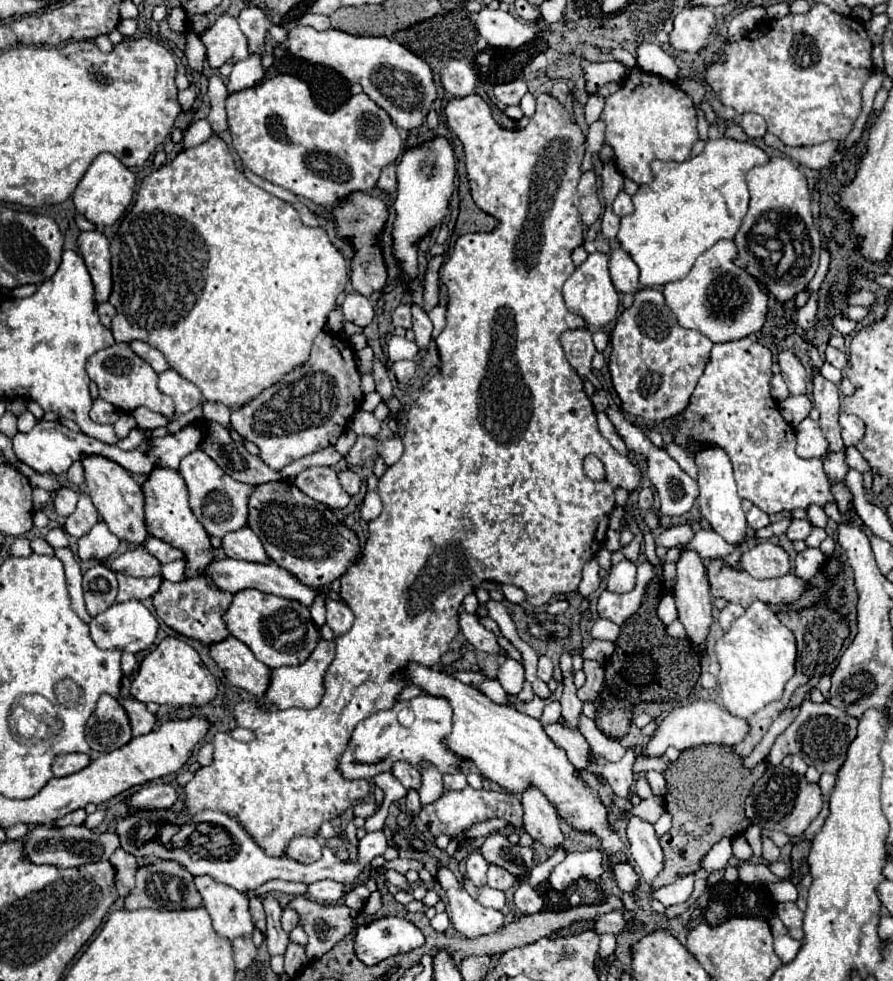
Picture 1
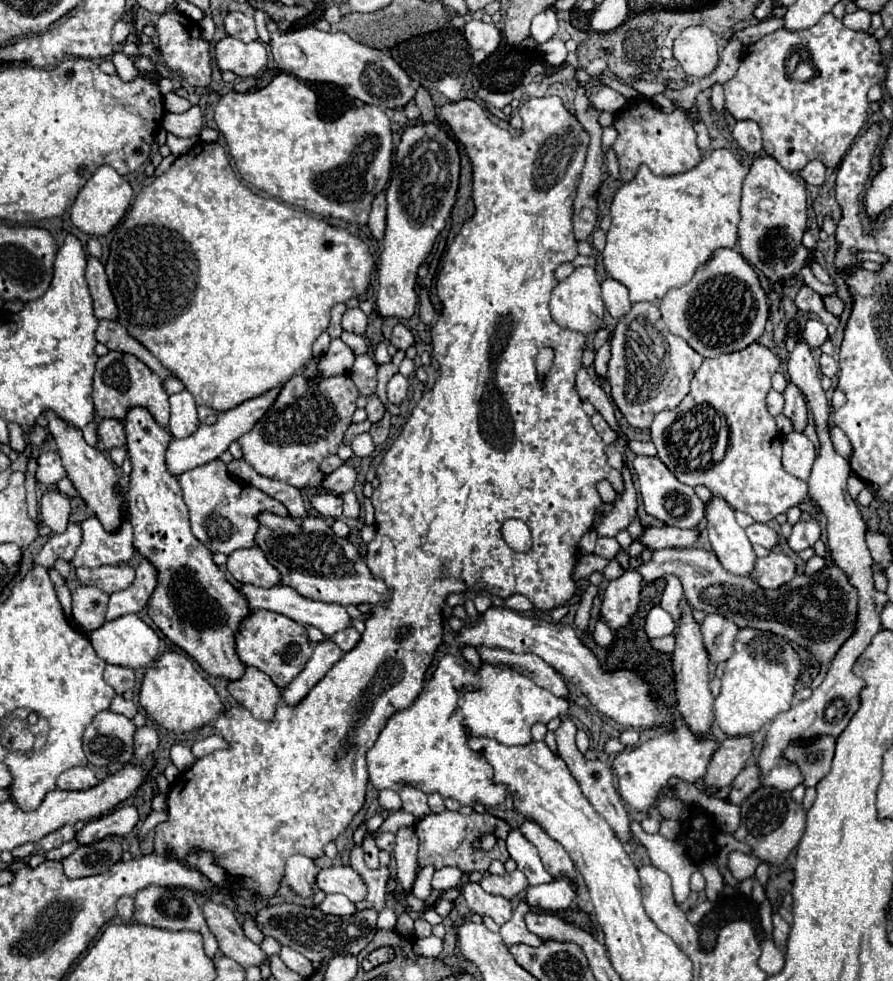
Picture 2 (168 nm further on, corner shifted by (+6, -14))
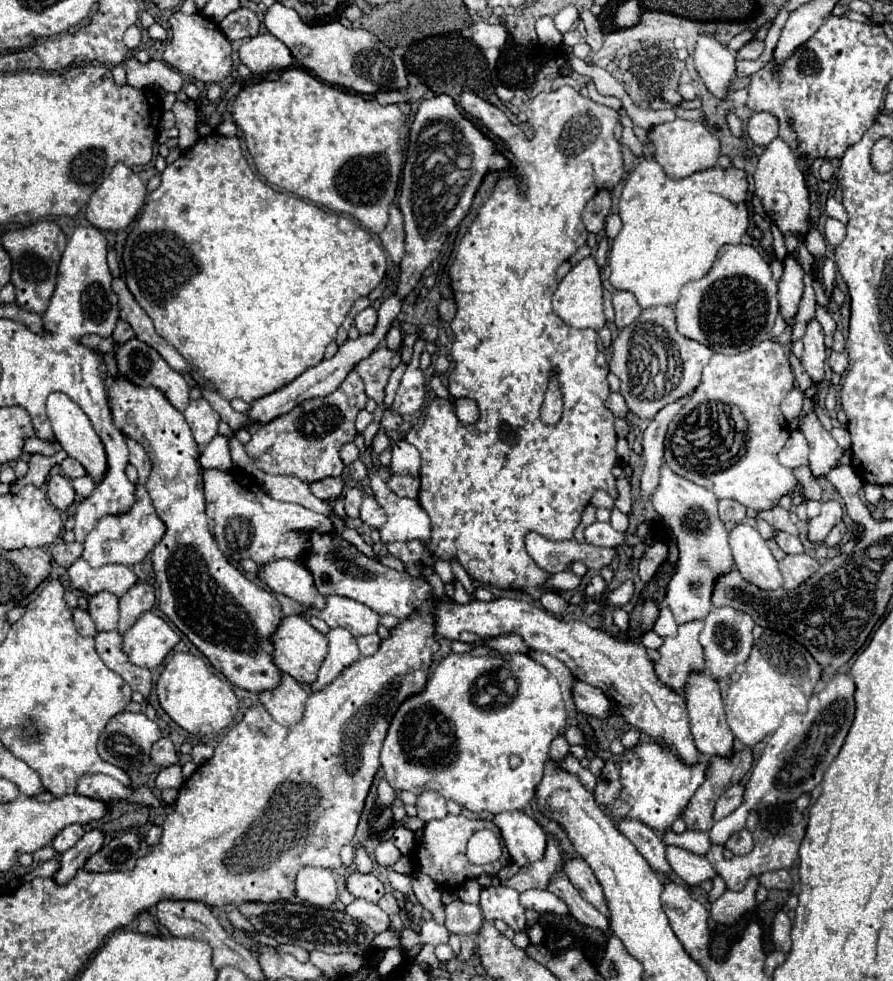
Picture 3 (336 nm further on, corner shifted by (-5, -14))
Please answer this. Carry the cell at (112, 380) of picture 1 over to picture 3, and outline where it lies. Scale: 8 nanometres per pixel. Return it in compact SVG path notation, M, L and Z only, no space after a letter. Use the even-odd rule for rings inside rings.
M132 338L126 344L122 344L116 350L116 366L118 366L118 374L124 376L126 380L130 380L132 384L136 384L136 386L154 386L154 388L158 388L158 390L162 390L166 394L166 398L170 400L170 404L176 410L180 410L180 412L186 410L186 406L188 406L188 390L190 390L186 380L176 370L172 370L164 362L164 358L154 348L150 348L148 344L140 342L138 338Z

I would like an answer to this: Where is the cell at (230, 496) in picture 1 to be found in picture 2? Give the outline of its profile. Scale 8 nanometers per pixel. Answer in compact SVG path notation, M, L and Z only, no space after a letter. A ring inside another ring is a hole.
M221 460L197 466L179 476L183 498L191 514L191 530L199 542L203 542L211 552L231 554L239 548L255 548L255 534L259 530L257 516L263 512L273 512L279 516L289 516L287 508L273 496L249 486L239 484L227 474L227 466Z

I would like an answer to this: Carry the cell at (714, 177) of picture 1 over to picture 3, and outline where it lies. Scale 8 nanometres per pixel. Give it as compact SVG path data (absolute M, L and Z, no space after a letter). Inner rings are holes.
M640 160L634 172L628 176L620 196L620 218L622 230L612 240L608 266L612 270L610 282L616 290L630 290L642 308L652 306L674 306L680 288L686 282L700 280L714 264L718 250L724 244L740 244L748 230L748 180L742 168L708 168L688 178L672 180L664 174L656 160Z

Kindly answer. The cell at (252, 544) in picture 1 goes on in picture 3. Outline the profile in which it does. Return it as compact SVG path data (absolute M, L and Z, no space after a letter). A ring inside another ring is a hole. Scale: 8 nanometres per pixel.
M274 560L258 566L258 578L276 594L296 600L300 606L324 608L324 596L318 594L312 574L294 560Z

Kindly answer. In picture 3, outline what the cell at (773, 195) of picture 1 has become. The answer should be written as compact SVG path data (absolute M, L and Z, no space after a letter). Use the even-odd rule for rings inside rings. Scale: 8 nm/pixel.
M774 138L766 146L764 154L758 158L758 166L754 172L754 194L760 198L764 212L772 216L782 234L792 232L796 236L806 236L806 232L810 230L810 192L806 176L798 170L796 158L784 140Z

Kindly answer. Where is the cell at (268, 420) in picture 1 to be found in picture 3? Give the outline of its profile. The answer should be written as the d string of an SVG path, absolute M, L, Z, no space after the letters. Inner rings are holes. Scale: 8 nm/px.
M350 372L348 378L324 398L312 398L292 408L288 414L278 416L266 426L258 428L252 434L252 440L244 446L246 454L256 462L256 466L266 474L296 476L306 484L324 480L328 476L340 476L344 462L340 458L340 448L356 438L354 420L358 412L366 406L364 382L356 372Z

